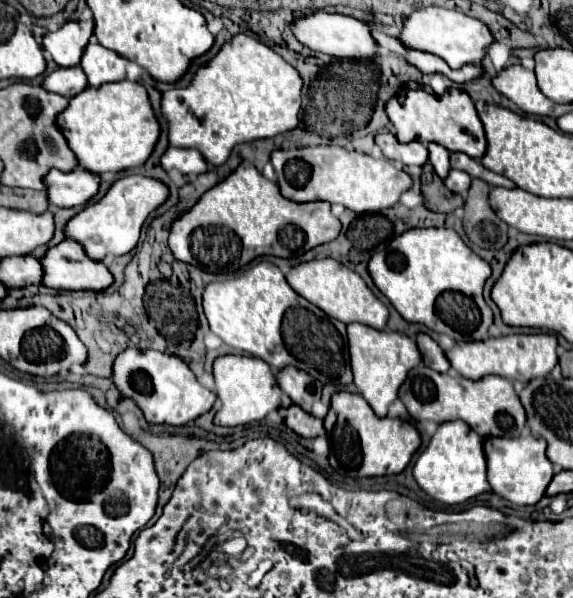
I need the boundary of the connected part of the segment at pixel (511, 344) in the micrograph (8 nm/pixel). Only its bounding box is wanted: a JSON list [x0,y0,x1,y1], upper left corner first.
[447,334,557,383]

